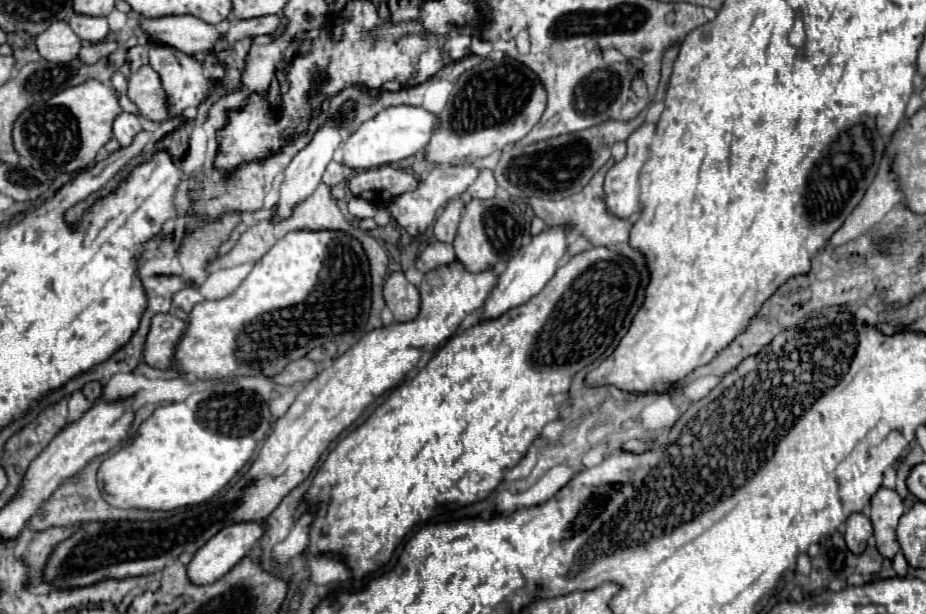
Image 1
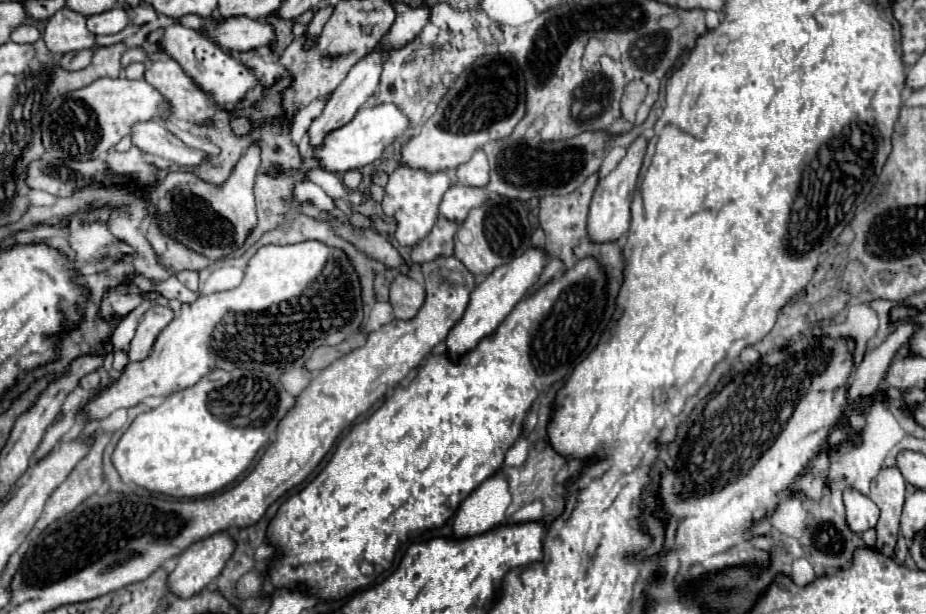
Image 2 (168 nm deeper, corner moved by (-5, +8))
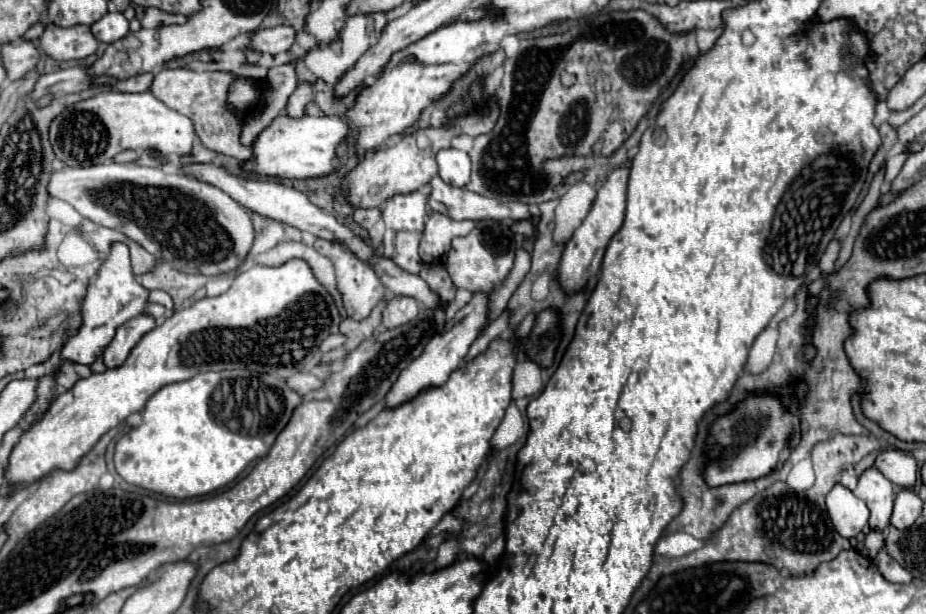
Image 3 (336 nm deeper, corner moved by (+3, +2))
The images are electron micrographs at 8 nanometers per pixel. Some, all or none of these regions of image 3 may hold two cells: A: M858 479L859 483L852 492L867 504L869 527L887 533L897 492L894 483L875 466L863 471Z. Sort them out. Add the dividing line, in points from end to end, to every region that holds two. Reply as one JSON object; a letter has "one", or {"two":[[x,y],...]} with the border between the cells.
{"A":"one"}

